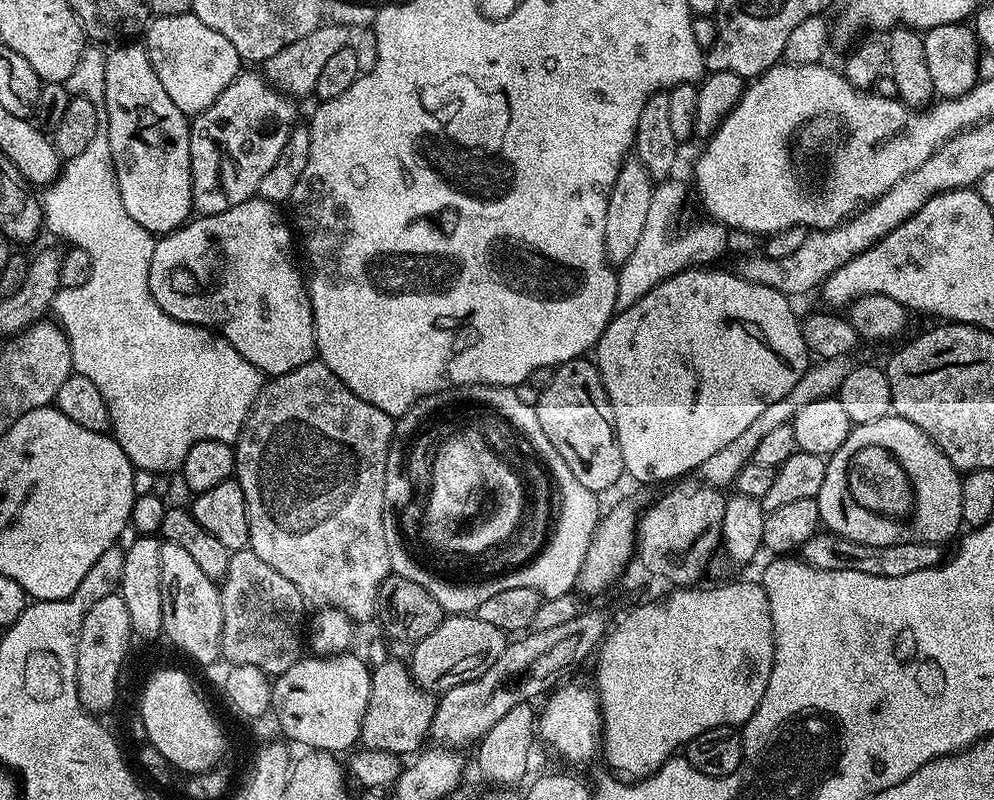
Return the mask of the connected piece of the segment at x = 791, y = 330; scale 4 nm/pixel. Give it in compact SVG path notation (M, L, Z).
M697 266L666 278L629 309L613 315L612 321L600 335L600 341L596 343L594 363L600 372L600 381L608 395L610 406L614 410L618 446L622 450L624 471L629 477L636 476L640 484L660 484L663 480L679 481L695 468L696 471L703 469L706 458L718 454L718 450L722 450L726 442L734 442L734 438L738 438L738 434L742 434L750 426L750 422L754 422L754 418L762 414L762 410L774 406L774 402L782 402L782 398L786 398L786 394L790 394L794 386L798 386L798 382L809 370L810 353L808 344L804 341L802 320L796 317L792 304L793 301L778 290L755 284L743 275L735 276L732 272L723 272L720 266Z

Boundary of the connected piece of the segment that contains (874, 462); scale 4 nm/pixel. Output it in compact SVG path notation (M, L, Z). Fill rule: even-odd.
M889 414L878 418L878 422L866 422L853 427L852 432L842 442L842 446L832 456L827 457L828 469L826 470L826 482L822 482L822 490L815 501L820 507L820 519L823 527L827 531L838 535L845 536L848 540L862 542L866 546L894 546L902 542L918 542L919 544L934 544L943 546L959 528L962 528L964 519L962 518L962 476L956 467L942 454L942 450L934 443L931 438L914 422L906 422L906 418Z

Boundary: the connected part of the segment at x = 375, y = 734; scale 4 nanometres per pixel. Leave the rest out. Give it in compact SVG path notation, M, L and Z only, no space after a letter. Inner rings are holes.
M395 658L386 659L371 673L370 702L362 718L359 743L368 749L386 751L399 756L419 751L423 740L429 739L437 701L417 686L405 661L403 664Z

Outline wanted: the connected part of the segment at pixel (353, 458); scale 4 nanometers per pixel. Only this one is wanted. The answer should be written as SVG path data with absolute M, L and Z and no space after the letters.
M313 358L310 363L298 366L281 376L273 376L265 383L258 398L252 403L252 409L244 420L244 428L234 445L236 453L234 479L242 486L242 494L246 498L246 518L250 526L248 542L252 552L258 554L258 558L262 558L266 566L274 566L274 570L278 570L282 578L294 582L294 586L298 586L298 590L309 605L340 608L354 622L373 619L376 616L378 590L384 579L392 572L390 553L386 551L385 532L382 531L382 520L386 509L384 503L386 454L388 443L392 441L393 435L393 417L378 410L378 406L370 406L370 402L362 402L362 398L358 398L358 394L351 392L325 364Z

